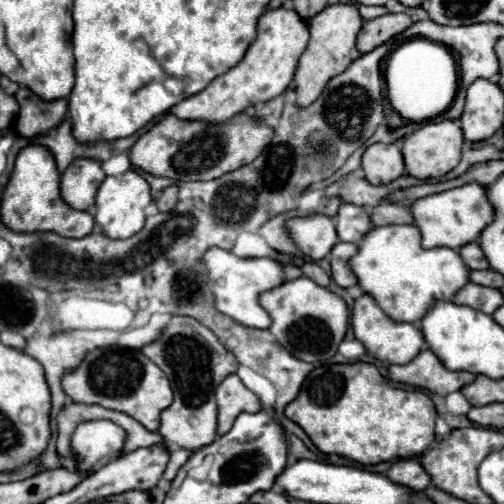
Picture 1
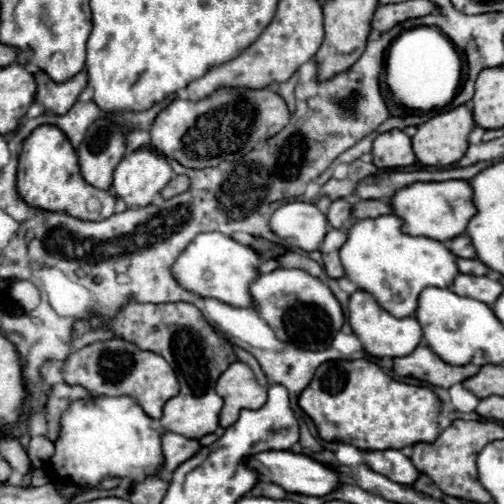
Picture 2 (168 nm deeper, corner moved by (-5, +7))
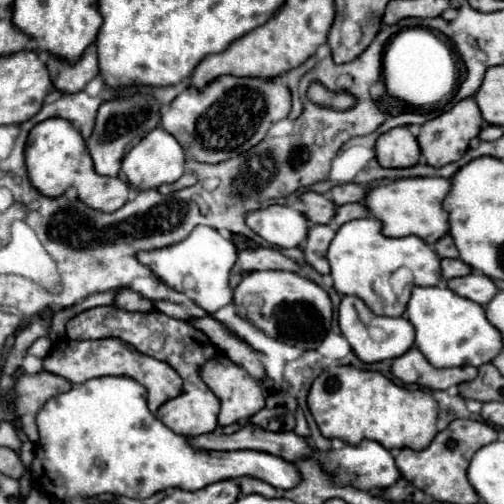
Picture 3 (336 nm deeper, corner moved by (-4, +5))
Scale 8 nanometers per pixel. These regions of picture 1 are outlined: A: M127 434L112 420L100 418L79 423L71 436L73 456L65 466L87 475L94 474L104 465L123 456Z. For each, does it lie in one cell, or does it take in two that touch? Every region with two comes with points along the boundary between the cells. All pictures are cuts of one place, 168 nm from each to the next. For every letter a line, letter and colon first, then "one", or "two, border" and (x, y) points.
A: one

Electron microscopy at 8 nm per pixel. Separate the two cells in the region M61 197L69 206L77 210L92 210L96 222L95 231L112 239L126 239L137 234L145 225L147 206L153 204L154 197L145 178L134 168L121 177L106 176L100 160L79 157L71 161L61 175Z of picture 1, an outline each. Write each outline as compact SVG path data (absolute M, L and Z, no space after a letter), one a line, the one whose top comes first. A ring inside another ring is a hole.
M75 158L61 175L61 197L77 210L93 210L96 192L105 178L100 160Z
M134 168L127 170L121 177L106 176L105 181L96 192L93 213L96 222L95 231L112 239L126 239L137 234L145 225L148 211L147 206L153 204L154 197L145 178Z

